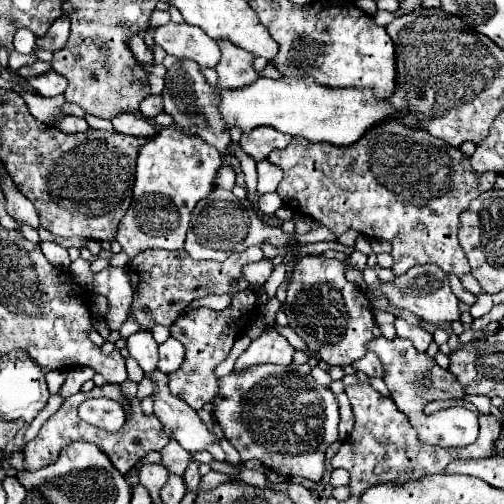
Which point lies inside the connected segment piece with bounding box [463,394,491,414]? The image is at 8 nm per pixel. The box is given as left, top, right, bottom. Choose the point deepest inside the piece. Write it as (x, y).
(482, 403)

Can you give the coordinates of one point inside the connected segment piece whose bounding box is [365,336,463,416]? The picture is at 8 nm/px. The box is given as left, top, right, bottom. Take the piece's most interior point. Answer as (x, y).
(423, 381)

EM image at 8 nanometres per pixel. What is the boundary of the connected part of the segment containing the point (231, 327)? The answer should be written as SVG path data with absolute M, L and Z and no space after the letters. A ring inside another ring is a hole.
M227 307L223 312L215 312L209 308L195 308L185 312L175 324L169 328L171 336L179 340L185 348L185 360L179 370L169 374L169 388L175 396L183 398L191 408L199 410L207 402L213 400L217 392L217 376L213 374L213 368L223 362L231 350L235 340L245 330L239 328L237 320L233 320L233 308Z

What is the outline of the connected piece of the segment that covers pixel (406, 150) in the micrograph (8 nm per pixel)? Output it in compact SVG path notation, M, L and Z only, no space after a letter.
M389 120L369 130L359 142L351 146L333 146L327 142L309 142L295 136L287 148L273 150L269 154L273 164L279 164L285 172L277 186L277 194L291 210L311 216L321 226L327 226L335 236L353 228L367 238L383 238L393 244L393 274L405 274L417 264L437 264L443 272L463 276L469 272L467 258L457 238L459 212L467 208L475 196L495 186L495 172L475 174L469 166L469 156L459 148L451 148L447 142L431 136L425 130L411 130L399 120Z

